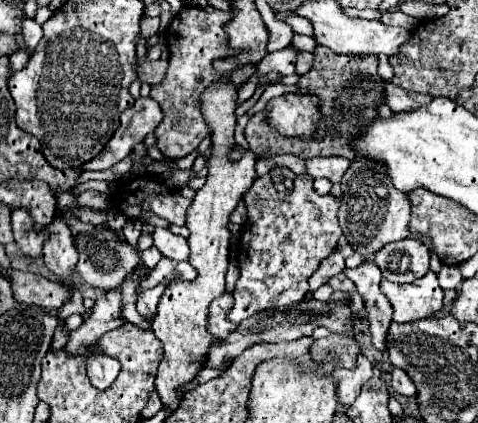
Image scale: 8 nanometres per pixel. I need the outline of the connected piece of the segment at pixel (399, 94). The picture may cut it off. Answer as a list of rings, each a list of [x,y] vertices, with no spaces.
[[[392,83],[386,85],[386,105],[394,111],[394,113],[406,113],[410,109],[418,109],[422,105],[428,105],[434,97],[430,95],[422,95],[422,93],[410,93],[406,89],[400,89]]]

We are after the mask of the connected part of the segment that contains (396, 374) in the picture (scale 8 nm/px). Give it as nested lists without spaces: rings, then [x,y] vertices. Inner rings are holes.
[[[394,367],[392,369],[392,389],[396,391],[396,393],[400,393],[400,395],[406,395],[406,397],[414,397],[414,383],[410,381],[410,377],[402,371],[402,369],[398,369],[398,367]]]

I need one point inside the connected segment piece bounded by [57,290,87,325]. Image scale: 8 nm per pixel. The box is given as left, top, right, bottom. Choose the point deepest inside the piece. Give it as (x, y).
(75, 305)

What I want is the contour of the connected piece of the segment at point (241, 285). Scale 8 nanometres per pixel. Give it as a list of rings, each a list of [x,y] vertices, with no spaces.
[[[266,173],[246,191],[244,203],[248,219],[238,253],[240,279],[232,291],[234,305],[228,313],[232,323],[244,321],[268,307],[300,303],[308,291],[308,277],[318,269],[322,259],[334,253],[342,235],[338,225],[338,207],[342,199],[332,193],[318,195],[312,183],[314,179],[308,173],[296,175],[292,191],[282,195],[276,191],[272,175]]]

